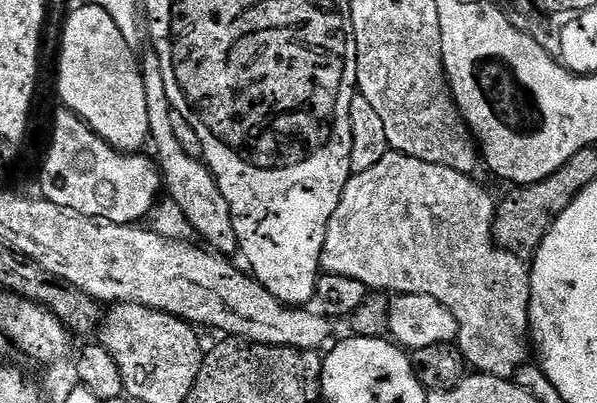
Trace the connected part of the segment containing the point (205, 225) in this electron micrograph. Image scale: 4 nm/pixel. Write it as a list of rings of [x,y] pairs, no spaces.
[[[148,50],[145,56],[142,56],[142,71],[144,74],[144,85],[146,86],[146,114],[148,115],[148,135],[150,137],[151,147],[156,147],[154,159],[160,169],[163,187],[166,189],[167,195],[174,203],[184,211],[184,216],[188,219],[189,225],[193,229],[196,228],[204,235],[203,243],[211,246],[217,253],[228,254],[224,252],[233,251],[236,244],[236,235],[234,234],[234,226],[232,225],[232,213],[228,207],[228,203],[224,200],[224,195],[220,193],[220,188],[216,185],[215,179],[211,172],[208,171],[207,164],[203,159],[186,154],[186,150],[182,150],[182,142],[178,142],[178,138],[174,134],[172,126],[172,104],[168,100],[166,94],[166,82],[162,78],[162,70],[160,69],[160,59],[157,58],[155,51]]]

